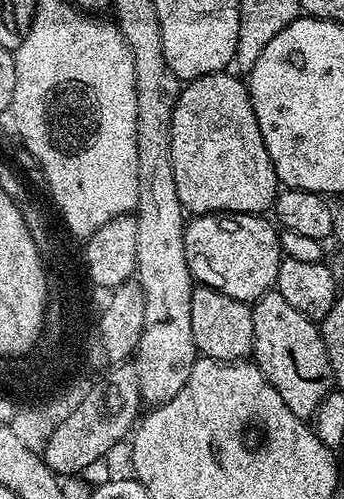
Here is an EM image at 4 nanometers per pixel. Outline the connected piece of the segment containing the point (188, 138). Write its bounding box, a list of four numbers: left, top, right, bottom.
[172,73,280,216]

